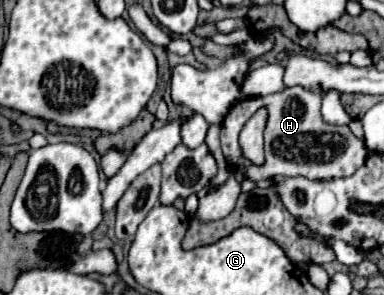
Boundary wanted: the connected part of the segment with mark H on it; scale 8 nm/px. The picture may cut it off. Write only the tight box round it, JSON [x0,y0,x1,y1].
[193,88,365,222]

